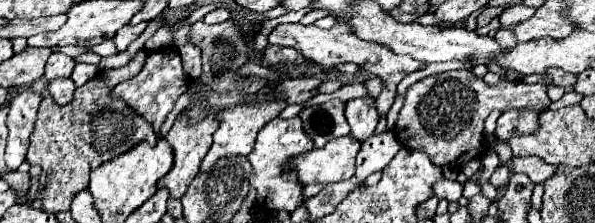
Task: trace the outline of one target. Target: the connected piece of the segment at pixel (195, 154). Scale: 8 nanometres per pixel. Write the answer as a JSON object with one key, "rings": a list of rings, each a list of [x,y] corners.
{"rings":[[[176,117],[166,141],[174,149],[174,167],[156,185],[168,189],[170,199],[182,199],[190,181],[198,175],[200,161],[212,145],[212,129],[216,129],[216,117],[200,121],[200,125],[188,125],[184,117]]]}

